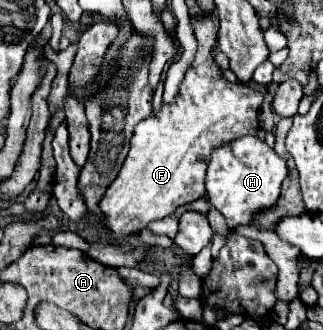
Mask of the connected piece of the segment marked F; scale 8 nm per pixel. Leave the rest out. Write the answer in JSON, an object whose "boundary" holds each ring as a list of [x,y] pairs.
{"boundary":[[[203,16],[199,20],[191,20],[195,28],[195,36],[199,42],[195,62],[187,70],[183,78],[181,92],[171,106],[163,106],[159,114],[151,114],[147,120],[139,122],[135,128],[135,134],[131,138],[131,150],[121,166],[119,176],[113,180],[113,184],[107,188],[103,200],[99,202],[105,218],[107,218],[107,228],[113,232],[109,240],[121,242],[123,236],[135,234],[143,230],[151,220],[161,220],[175,212],[179,206],[185,206],[193,200],[203,198],[205,192],[205,172],[209,164],[209,154],[211,150],[225,140],[239,138],[243,134],[257,134],[259,130],[259,108],[263,102],[263,92],[249,88],[245,84],[231,84],[223,80],[219,74],[219,66],[215,64],[211,56],[211,48],[215,46],[215,34],[217,34],[217,16]]]}

